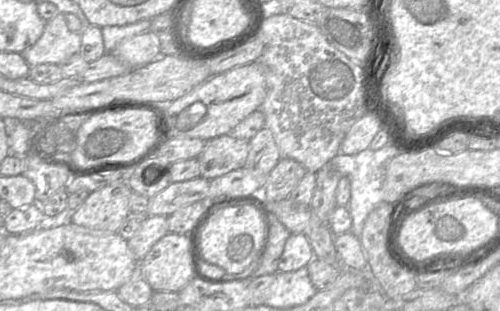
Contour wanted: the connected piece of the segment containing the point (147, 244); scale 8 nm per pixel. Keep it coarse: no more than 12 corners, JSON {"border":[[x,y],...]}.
{"border":[[148,216],[127,241],[138,261],[169,232],[167,217]]}

